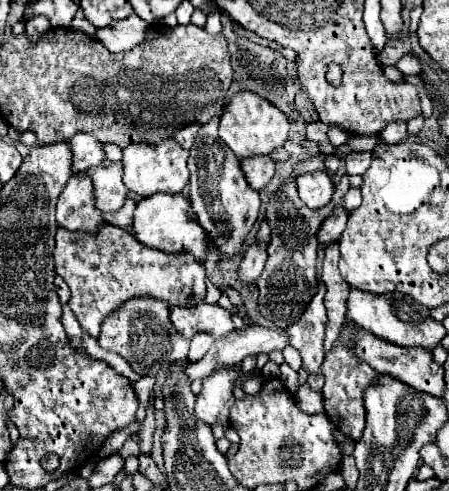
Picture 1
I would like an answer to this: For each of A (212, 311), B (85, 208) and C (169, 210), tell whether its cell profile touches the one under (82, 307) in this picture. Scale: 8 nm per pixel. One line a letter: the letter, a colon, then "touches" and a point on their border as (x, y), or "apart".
A: touches (189, 305)
B: touches (81, 230)
C: touches (165, 251)

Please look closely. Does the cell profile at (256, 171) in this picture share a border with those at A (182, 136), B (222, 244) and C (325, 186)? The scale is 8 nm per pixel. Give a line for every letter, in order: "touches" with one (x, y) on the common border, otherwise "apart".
A: apart
B: touches (246, 179)
C: apart

